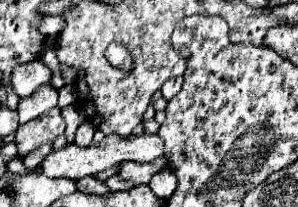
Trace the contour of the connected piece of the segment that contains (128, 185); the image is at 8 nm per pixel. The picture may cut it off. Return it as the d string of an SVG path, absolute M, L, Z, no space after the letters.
M112 176L111 178L108 178L105 182L107 184L108 188L112 191L127 191L133 188L136 183L133 183L131 181L124 181L118 176Z

